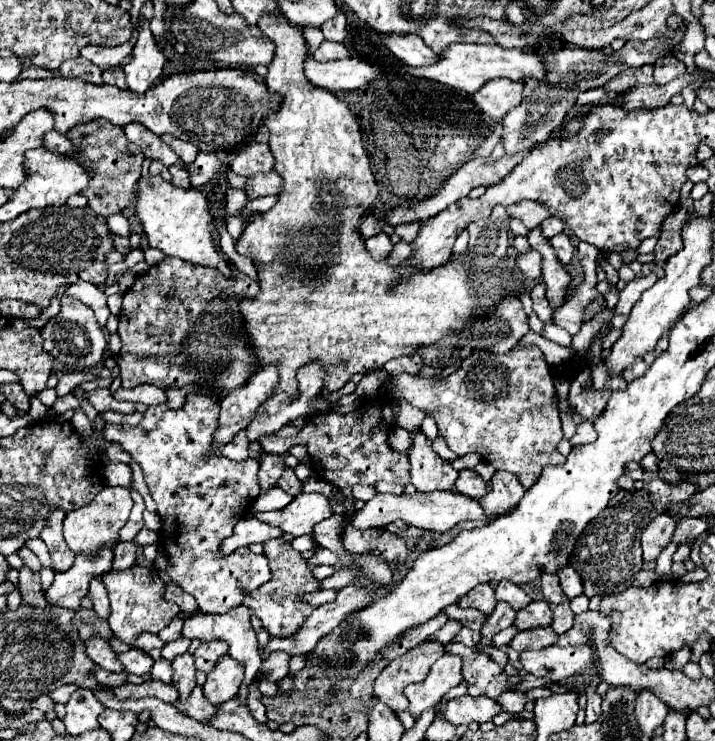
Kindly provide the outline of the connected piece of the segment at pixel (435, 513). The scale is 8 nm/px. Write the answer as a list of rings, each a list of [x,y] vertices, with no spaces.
[[[416,492],[412,496],[408,496],[408,494],[402,494],[402,496],[376,494],[372,500],[368,500],[364,504],[362,510],[356,510],[352,516],[346,516],[344,524],[354,526],[356,530],[368,530],[368,528],[384,528],[386,524],[396,522],[398,518],[410,526],[418,526],[418,528],[426,528],[426,530],[434,530],[434,532],[446,532],[464,520],[484,520],[486,514],[478,500],[462,496],[458,492],[426,492],[426,494]]]

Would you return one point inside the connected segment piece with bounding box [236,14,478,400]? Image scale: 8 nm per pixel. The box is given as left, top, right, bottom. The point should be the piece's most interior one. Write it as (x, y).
(323, 298)

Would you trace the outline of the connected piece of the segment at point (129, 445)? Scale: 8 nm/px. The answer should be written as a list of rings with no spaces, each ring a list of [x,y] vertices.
[[[190,394],[186,398],[186,404],[182,410],[168,410],[164,404],[150,406],[144,412],[144,418],[140,424],[104,424],[102,434],[108,438],[108,442],[118,442],[136,464],[140,464],[144,472],[144,482],[150,490],[150,496],[158,504],[158,514],[162,518],[162,532],[160,532],[160,546],[162,552],[170,558],[170,570],[168,576],[172,582],[176,582],[184,592],[192,594],[198,600],[200,610],[204,612],[228,612],[242,604],[244,596],[248,596],[258,586],[266,584],[270,578],[268,560],[264,554],[254,554],[248,548],[240,548],[230,556],[222,556],[218,546],[228,534],[232,534],[232,528],[236,522],[248,514],[250,504],[260,492],[258,484],[258,462],[248,458],[244,462],[234,462],[222,452],[206,454],[206,450],[212,444],[212,434],[216,430],[220,406],[212,396],[200,396]]]

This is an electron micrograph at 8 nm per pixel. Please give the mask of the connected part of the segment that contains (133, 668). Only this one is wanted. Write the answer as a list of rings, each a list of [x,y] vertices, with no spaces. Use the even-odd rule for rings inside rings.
[[[128,650],[128,652],[122,652],[118,656],[118,660],[122,662],[124,670],[128,674],[136,674],[136,676],[142,676],[142,674],[148,674],[154,660],[148,658],[146,654],[140,654],[140,650]]]

